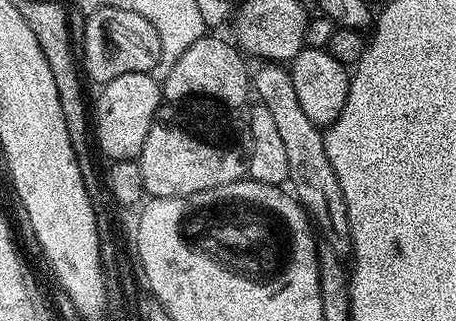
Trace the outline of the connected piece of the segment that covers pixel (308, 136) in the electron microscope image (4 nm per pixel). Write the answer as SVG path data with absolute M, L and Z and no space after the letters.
M264 64L260 71L255 71L250 86L258 97L259 105L265 106L274 116L274 124L278 128L286 147L286 164L290 167L288 182L291 193L297 202L308 211L311 221L318 229L319 235L334 252L341 256L352 253L352 233L350 220L346 212L346 196L342 196L342 184L338 184L338 176L334 176L334 164L330 164L330 156L326 156L326 144L321 127L315 126L302 112L302 103L294 93L291 73L280 64Z

